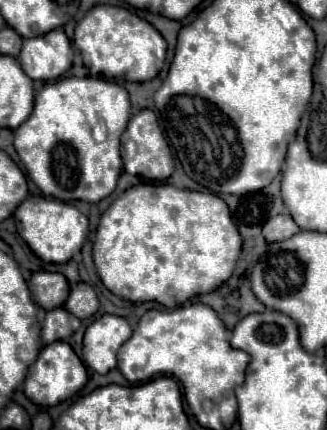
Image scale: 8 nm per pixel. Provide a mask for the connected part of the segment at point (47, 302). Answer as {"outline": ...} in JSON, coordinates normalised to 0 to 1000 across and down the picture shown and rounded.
{"outline":[[[113,630],[98,635],[86,651],[86,665],[98,677],[104,700],[128,719],[171,719],[202,705],[208,691],[208,653],[190,635],[153,630]]]}

